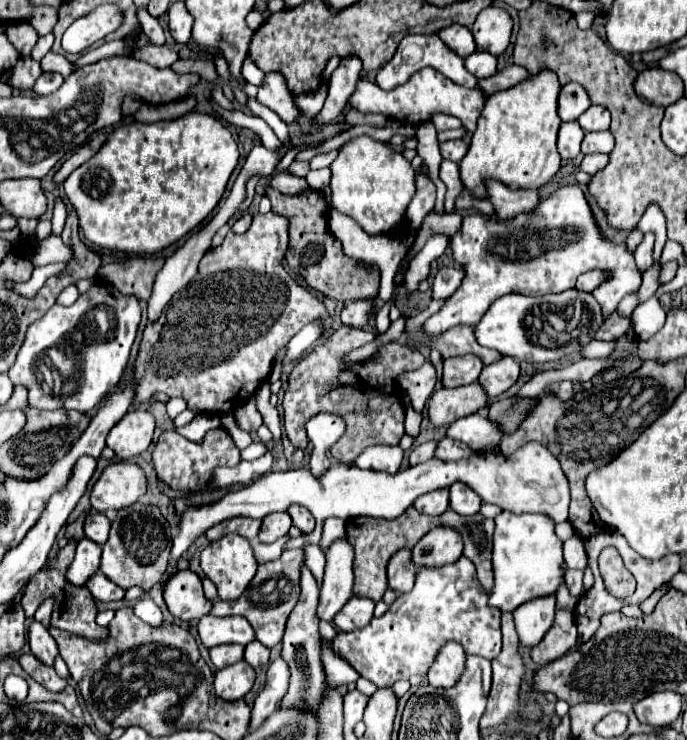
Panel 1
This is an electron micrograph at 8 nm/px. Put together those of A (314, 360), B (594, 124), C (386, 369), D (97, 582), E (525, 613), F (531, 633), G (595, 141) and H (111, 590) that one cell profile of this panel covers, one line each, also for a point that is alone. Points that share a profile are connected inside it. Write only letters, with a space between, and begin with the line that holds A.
A C
B
D H
E F
G

